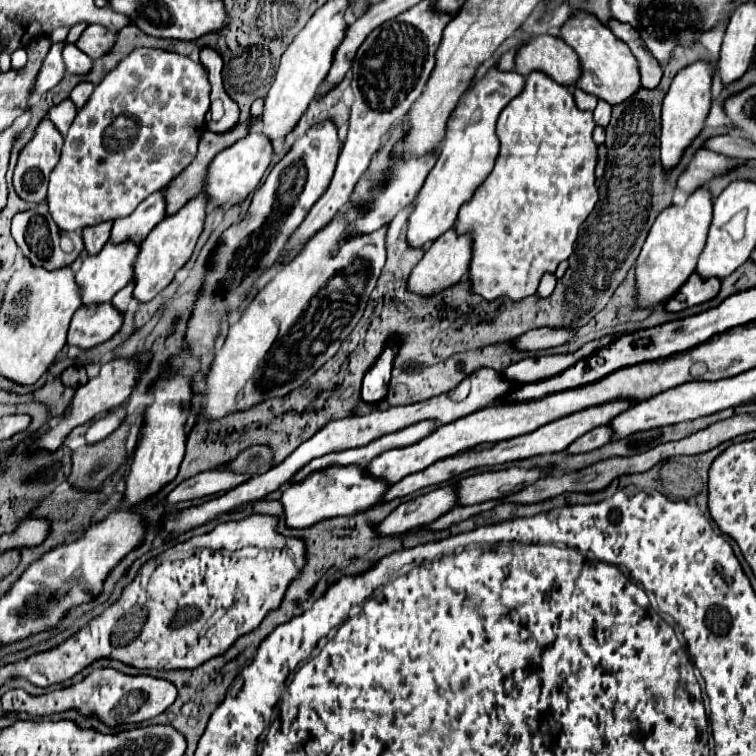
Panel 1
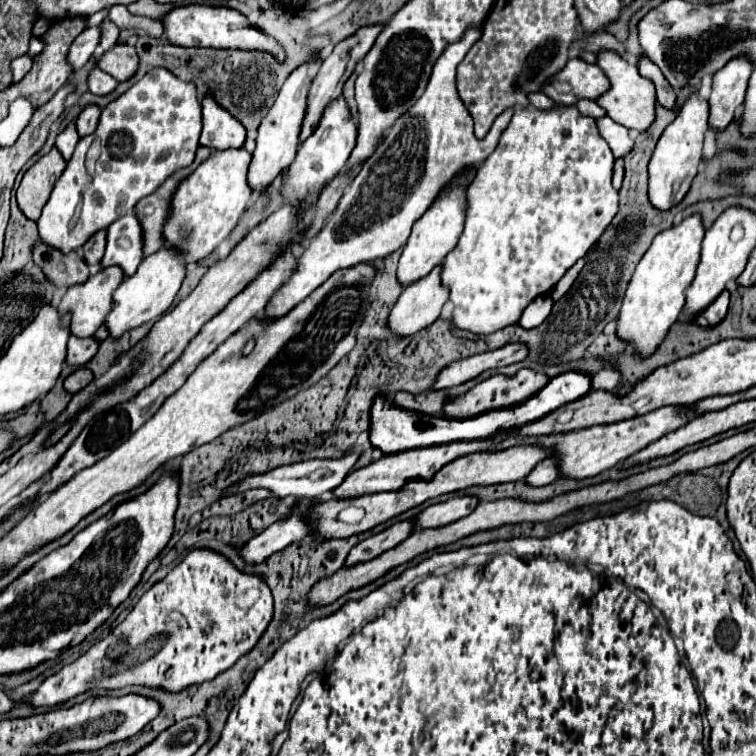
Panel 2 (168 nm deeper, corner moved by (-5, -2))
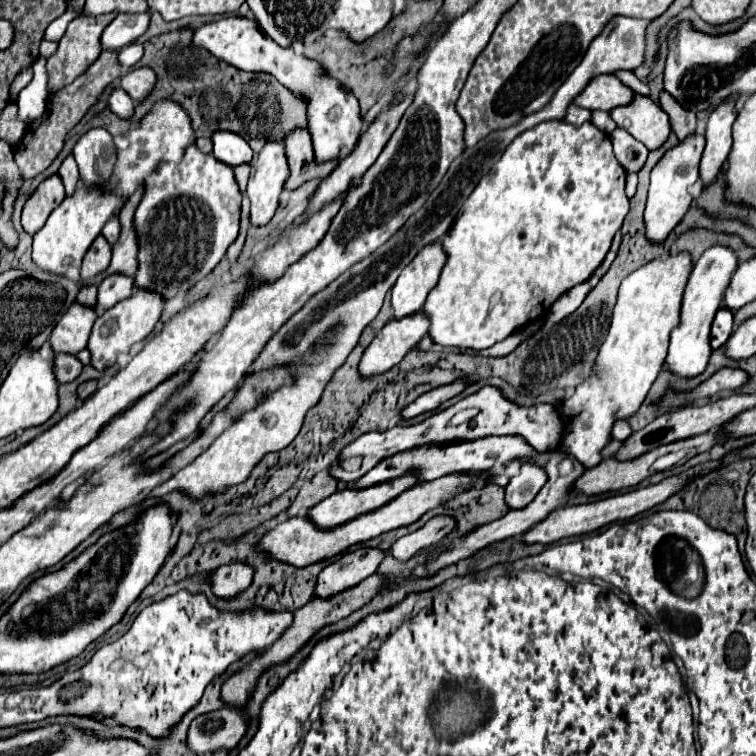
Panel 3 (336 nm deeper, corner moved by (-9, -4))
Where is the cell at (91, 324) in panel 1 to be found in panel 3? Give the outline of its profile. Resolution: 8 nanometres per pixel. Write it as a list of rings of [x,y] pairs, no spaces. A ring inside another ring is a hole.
[[[57,354],[53,360],[53,372],[59,384],[73,382],[81,374],[81,370],[83,370],[83,364],[71,354]]]

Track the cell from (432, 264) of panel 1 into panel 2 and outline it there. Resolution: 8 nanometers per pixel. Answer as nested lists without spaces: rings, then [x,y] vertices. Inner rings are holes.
[[[441,264],[435,266],[425,278],[409,284],[399,296],[389,316],[389,326],[399,336],[409,336],[433,324],[443,304],[449,300],[449,290],[441,282]]]

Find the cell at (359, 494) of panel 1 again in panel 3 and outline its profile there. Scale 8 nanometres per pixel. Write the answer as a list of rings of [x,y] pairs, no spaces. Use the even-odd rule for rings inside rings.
[[[241,562],[221,566],[209,574],[213,594],[221,600],[231,600],[237,594],[241,594],[251,584],[251,578],[253,578],[253,570]]]

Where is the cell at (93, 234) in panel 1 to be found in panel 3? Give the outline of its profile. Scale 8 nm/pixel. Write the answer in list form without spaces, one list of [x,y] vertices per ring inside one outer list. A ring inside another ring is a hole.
[[[97,236],[95,242],[91,244],[91,248],[87,250],[85,258],[83,258],[81,280],[87,280],[87,278],[101,274],[103,270],[107,270],[109,262],[111,262],[111,246],[105,242],[103,236]]]

